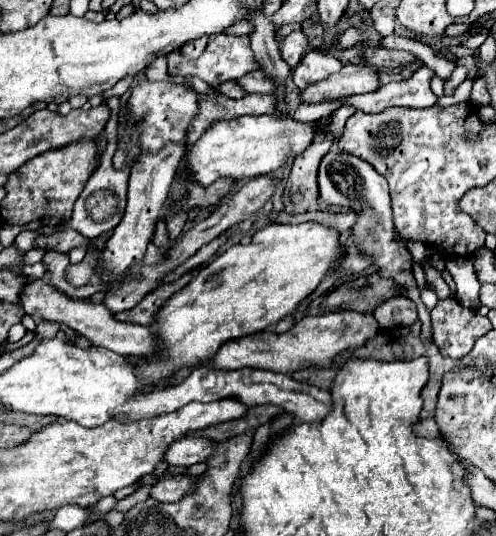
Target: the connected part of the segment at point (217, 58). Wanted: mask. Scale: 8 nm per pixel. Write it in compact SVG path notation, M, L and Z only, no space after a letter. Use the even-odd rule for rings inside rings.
M220 33L218 37L208 37L208 45L198 59L190 59L190 57L182 55L180 49L174 49L174 53L168 55L168 75L200 77L210 87L218 87L224 81L240 79L240 77L244 77L246 73L252 73L252 71L258 71L258 63L254 61L254 53L252 53L247 35L237 36Z

